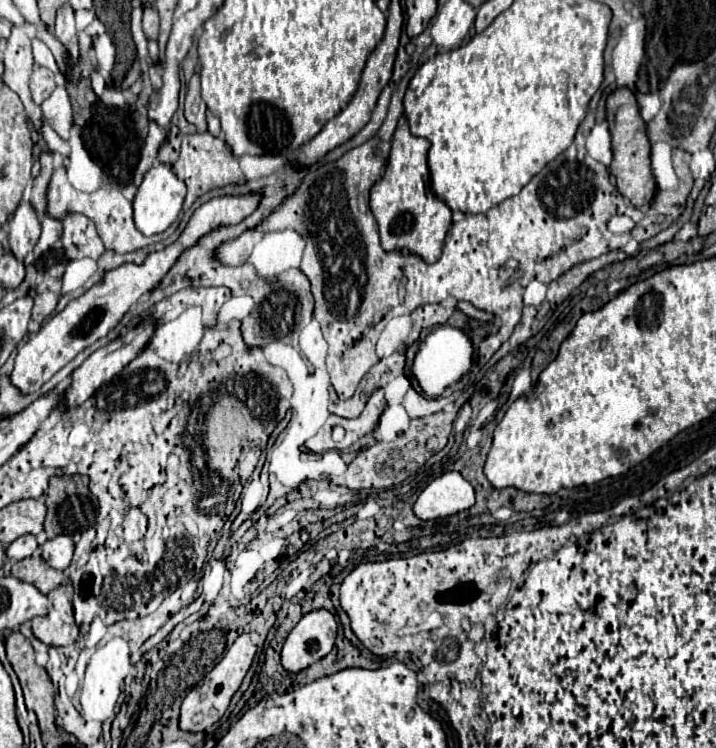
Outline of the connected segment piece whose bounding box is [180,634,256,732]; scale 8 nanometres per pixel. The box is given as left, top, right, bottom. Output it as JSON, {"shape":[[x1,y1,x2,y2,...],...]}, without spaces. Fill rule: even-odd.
{"shape":[[248,634,238,636,238,640,230,646,230,650,224,654,224,658,184,698,184,702,180,706,180,730,184,730,184,732,202,732,208,726,218,722,224,716,234,692,240,688,240,684,242,684,242,680,244,680,244,676,246,676,255,655,256,646,252,644,250,636]]}

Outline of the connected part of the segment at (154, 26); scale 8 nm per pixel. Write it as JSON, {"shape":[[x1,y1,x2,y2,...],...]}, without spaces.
{"shape":[[146,6,144,8,144,20,142,20,142,28,146,38,156,40,158,38,158,14,154,6]]}

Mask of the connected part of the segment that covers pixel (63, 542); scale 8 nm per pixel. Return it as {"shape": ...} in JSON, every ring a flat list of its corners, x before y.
{"shape":[[56,536,52,540,46,540,42,546,42,558,48,566,56,570,66,570,72,562,72,552,74,552,74,542,70,536]]}

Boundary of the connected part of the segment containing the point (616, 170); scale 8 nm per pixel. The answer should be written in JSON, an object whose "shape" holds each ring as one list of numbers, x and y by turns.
{"shape":[[616,88,608,96,606,120,612,132,612,152,614,152,610,174,616,178,616,186,624,198,628,198,636,208,646,208,654,200,656,182,650,170,650,142,646,136,646,124,640,116,636,96,628,88]]}

